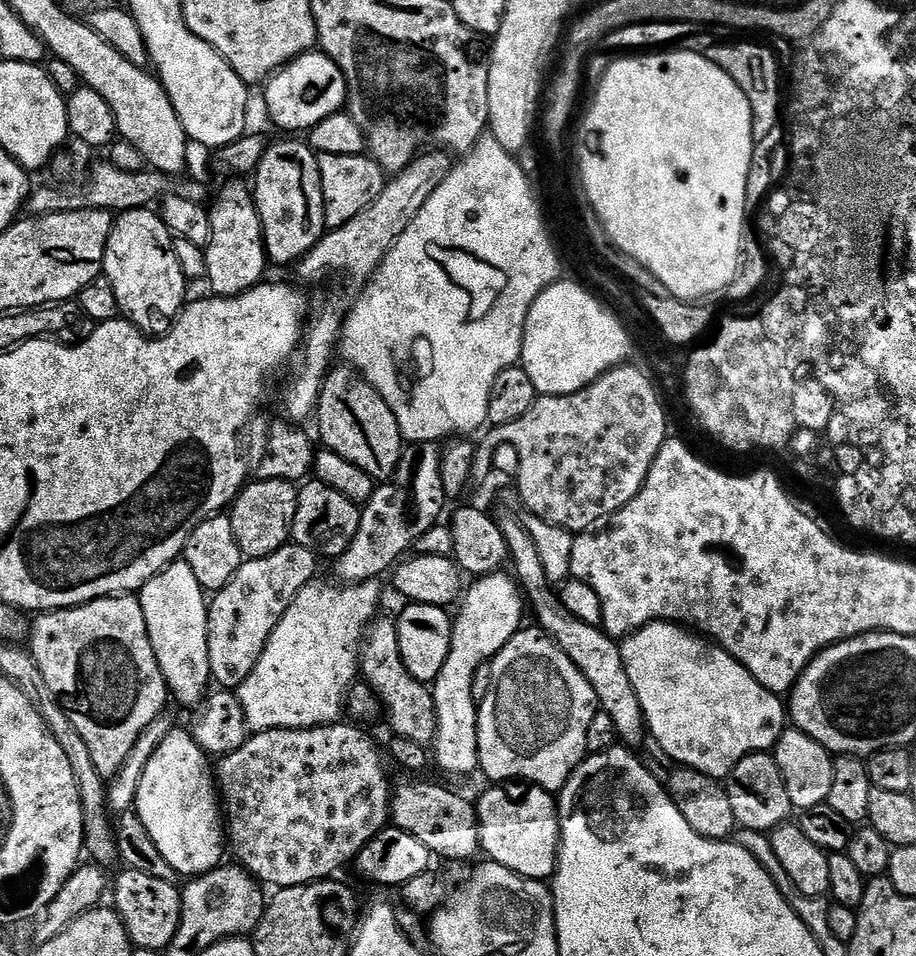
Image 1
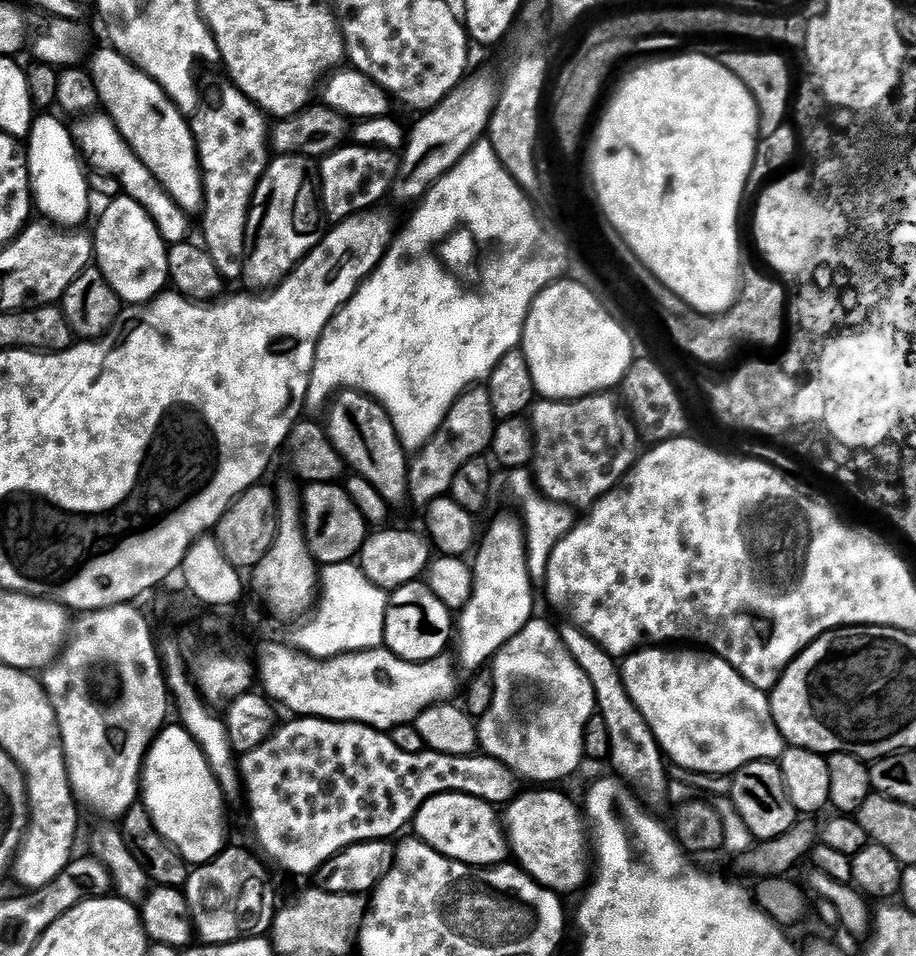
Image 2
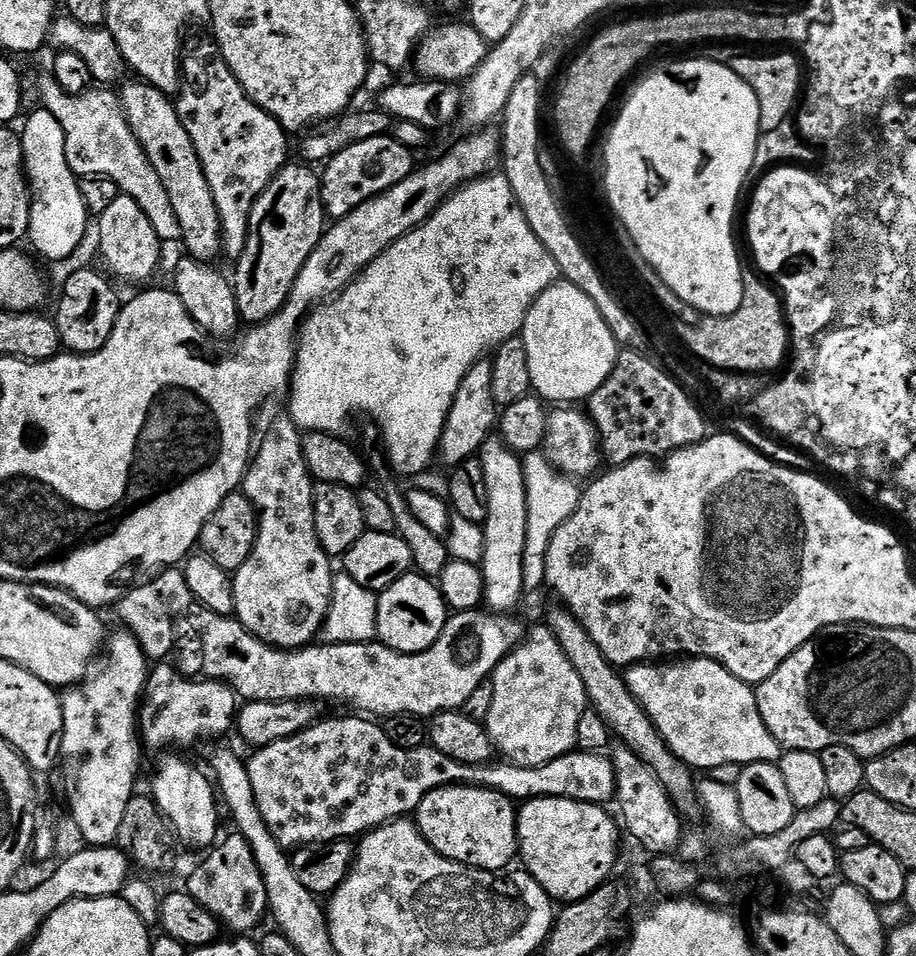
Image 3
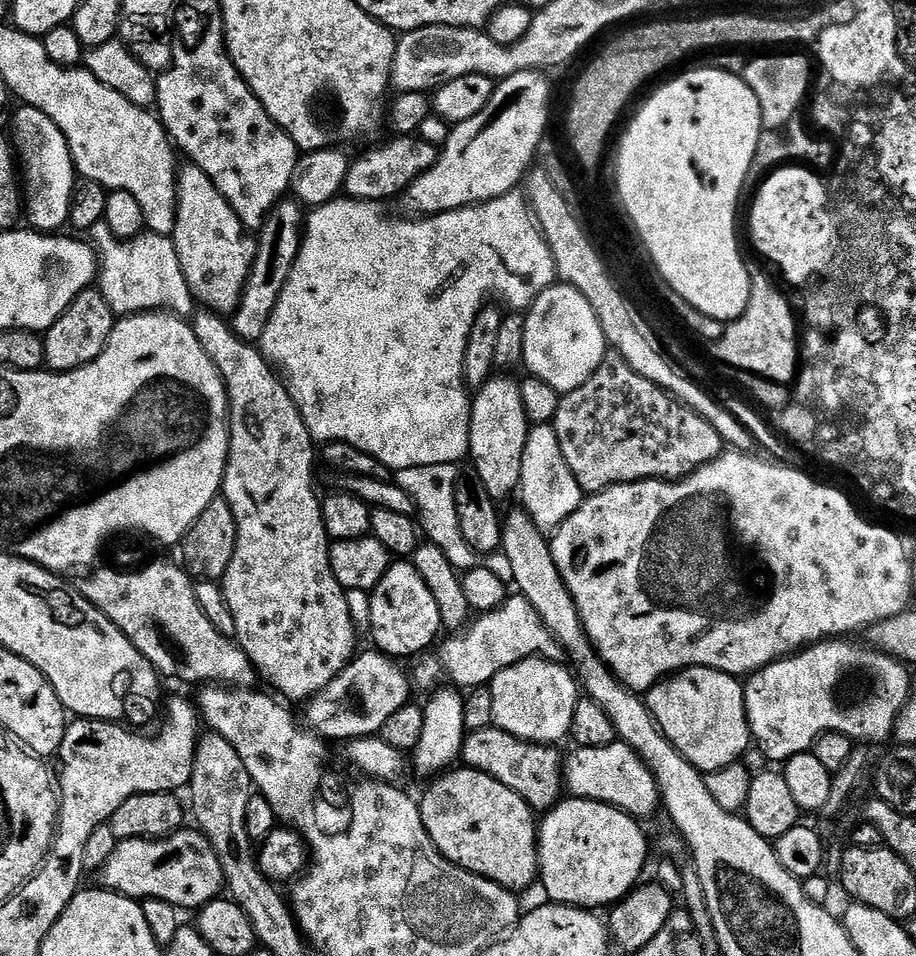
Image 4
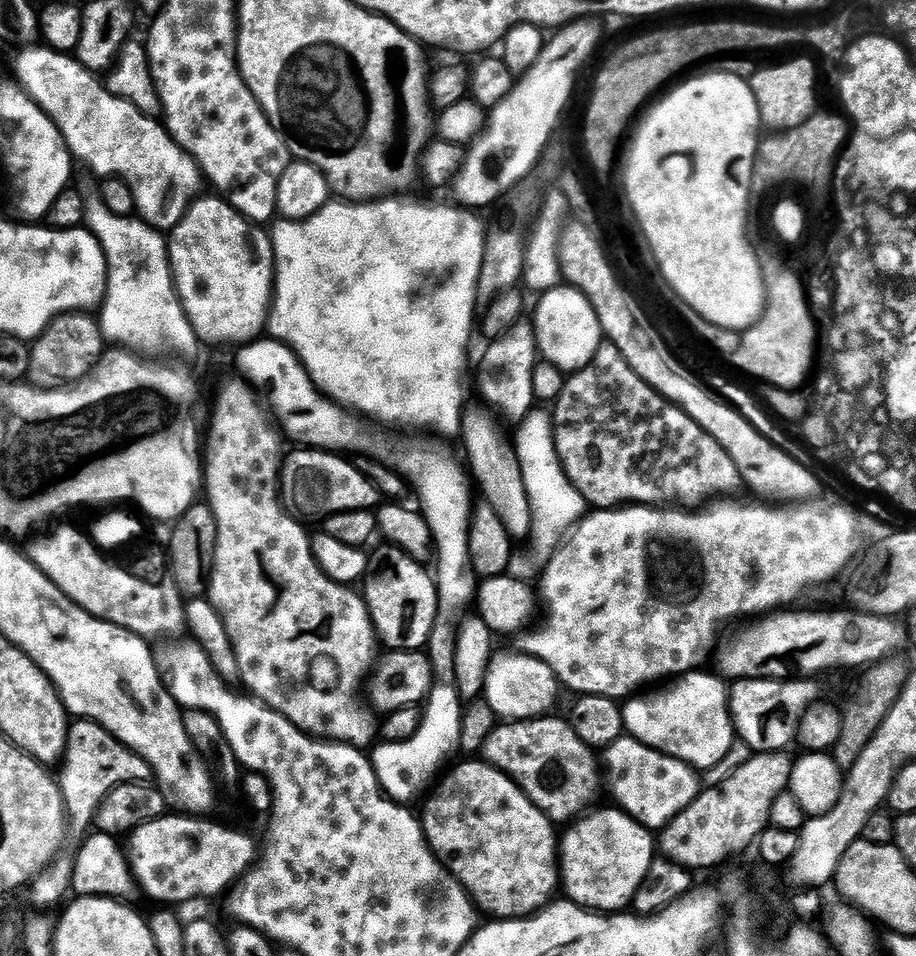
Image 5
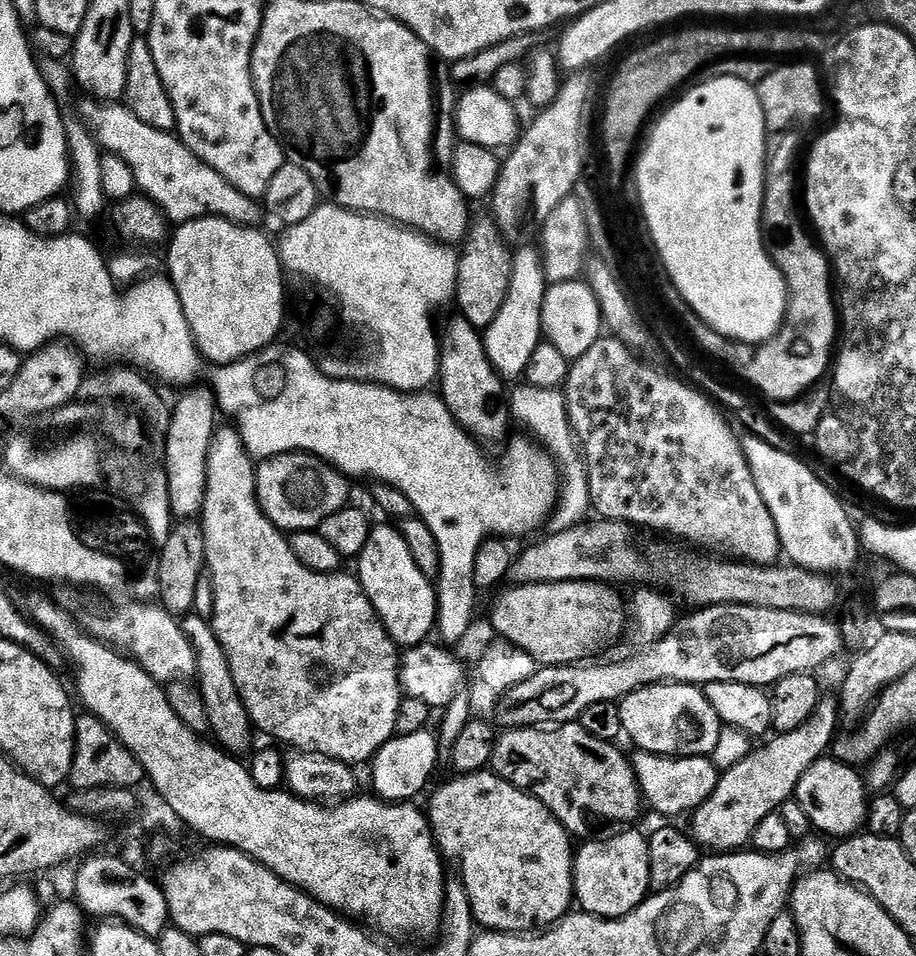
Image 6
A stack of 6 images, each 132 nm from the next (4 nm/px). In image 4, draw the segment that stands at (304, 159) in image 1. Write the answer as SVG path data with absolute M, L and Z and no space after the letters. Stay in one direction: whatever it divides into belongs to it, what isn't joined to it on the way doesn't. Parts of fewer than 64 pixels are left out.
M285 198L264 217L264 224L258 229L256 257L250 274L246 278L244 292L240 296L240 305L231 313L230 323L238 338L249 342L258 342L270 322L274 306L288 281L290 270L296 261L300 249L300 237L304 234L306 212L295 199Z

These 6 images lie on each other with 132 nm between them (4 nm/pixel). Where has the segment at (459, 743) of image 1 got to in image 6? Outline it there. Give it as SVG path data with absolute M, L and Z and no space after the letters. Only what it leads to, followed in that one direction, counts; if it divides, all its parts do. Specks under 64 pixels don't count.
M538 262L536 264L536 274L532 272L534 264L512 264L512 273L510 274L510 286L506 290L506 302L502 302L502 308L498 310L498 318L494 318L494 322L490 322L488 328L483 329L482 335L484 337L484 349L486 354L490 358L490 362L497 372L505 381L512 382L511 380L517 376L517 378L523 377L526 370L526 362L530 362L531 355L534 354L534 350L542 342L542 329L543 329L543 300L544 293L536 292L538 286L534 284L536 276L544 276L544 268L538 268Z

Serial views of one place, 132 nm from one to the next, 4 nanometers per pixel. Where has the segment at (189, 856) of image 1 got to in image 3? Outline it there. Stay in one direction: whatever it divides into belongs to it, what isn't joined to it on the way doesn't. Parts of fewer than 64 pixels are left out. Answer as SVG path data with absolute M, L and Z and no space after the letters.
M168 756L159 764L152 788L153 790L151 789L150 792L154 801L163 810L164 816L167 817L169 823L173 826L175 835L183 843L186 841L194 846L209 845L211 847L217 841L219 837L218 806L220 807L220 804L215 787L206 772L205 774L200 772L194 765L178 756Z

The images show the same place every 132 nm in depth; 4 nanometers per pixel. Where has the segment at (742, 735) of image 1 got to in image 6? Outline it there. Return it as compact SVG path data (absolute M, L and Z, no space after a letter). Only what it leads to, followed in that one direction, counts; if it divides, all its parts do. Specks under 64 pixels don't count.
M652 684L649 688L640 688L637 692L632 692L623 700L619 701L620 713L622 714L622 726L624 727L624 736L632 739L635 746L641 752L653 752L655 756L670 756L679 758L682 756L706 756L711 757L714 746L718 746L718 734L722 727L718 714L714 710L714 706L710 706L710 702L705 698L703 691L694 684Z

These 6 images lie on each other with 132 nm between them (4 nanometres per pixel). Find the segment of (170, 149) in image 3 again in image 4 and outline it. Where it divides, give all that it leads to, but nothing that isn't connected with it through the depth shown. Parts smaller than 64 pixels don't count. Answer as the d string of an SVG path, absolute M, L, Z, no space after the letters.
M188 162L177 171L176 173L176 222L172 225L171 238L176 243L176 249L178 250L178 262L182 262L182 274L186 274L186 282L190 286L192 291L193 301L197 305L203 306L209 312L219 312L221 314L231 314L236 311L236 308L240 305L240 296L244 292L246 286L246 278L250 274L252 269L252 263L256 257L256 241L257 237L253 235L249 229L245 228L244 223L238 218L238 214L230 206L230 202L225 198L218 189L214 186L214 182L211 178L203 172L203 170L196 164Z

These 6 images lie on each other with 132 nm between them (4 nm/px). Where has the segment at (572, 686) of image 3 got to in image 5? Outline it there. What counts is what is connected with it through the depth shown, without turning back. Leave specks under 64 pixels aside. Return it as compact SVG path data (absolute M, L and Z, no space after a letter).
M523 651L500 652L492 656L488 672L485 675L483 699L496 712L497 717L508 722L518 720L535 720L547 716L553 711L552 706L556 700L556 690L561 689L554 670L546 666L537 656L529 656Z

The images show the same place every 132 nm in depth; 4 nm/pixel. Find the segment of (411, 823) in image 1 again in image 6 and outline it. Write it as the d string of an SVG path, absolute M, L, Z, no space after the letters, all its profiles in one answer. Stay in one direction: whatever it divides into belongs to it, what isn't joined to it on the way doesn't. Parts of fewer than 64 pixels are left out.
M485 770L460 774L455 778L457 780L442 785L433 794L426 815L437 848L445 857L457 856L455 859L464 869L464 885L470 898L473 921L481 929L509 934L528 934L541 926L559 924L569 915L571 908L568 907L574 904L573 837L541 800L515 788L501 776Z

